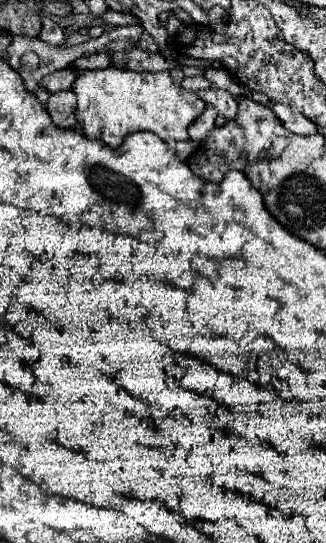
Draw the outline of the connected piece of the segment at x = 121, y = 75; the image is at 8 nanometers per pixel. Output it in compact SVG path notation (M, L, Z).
M84 70L74 82L74 94L78 96L76 118L84 122L84 134L88 138L100 138L110 148L122 146L122 140L134 132L154 132L162 140L188 140L188 126L206 110L206 102L196 92L186 92L174 84L170 72L132 72L132 70Z

